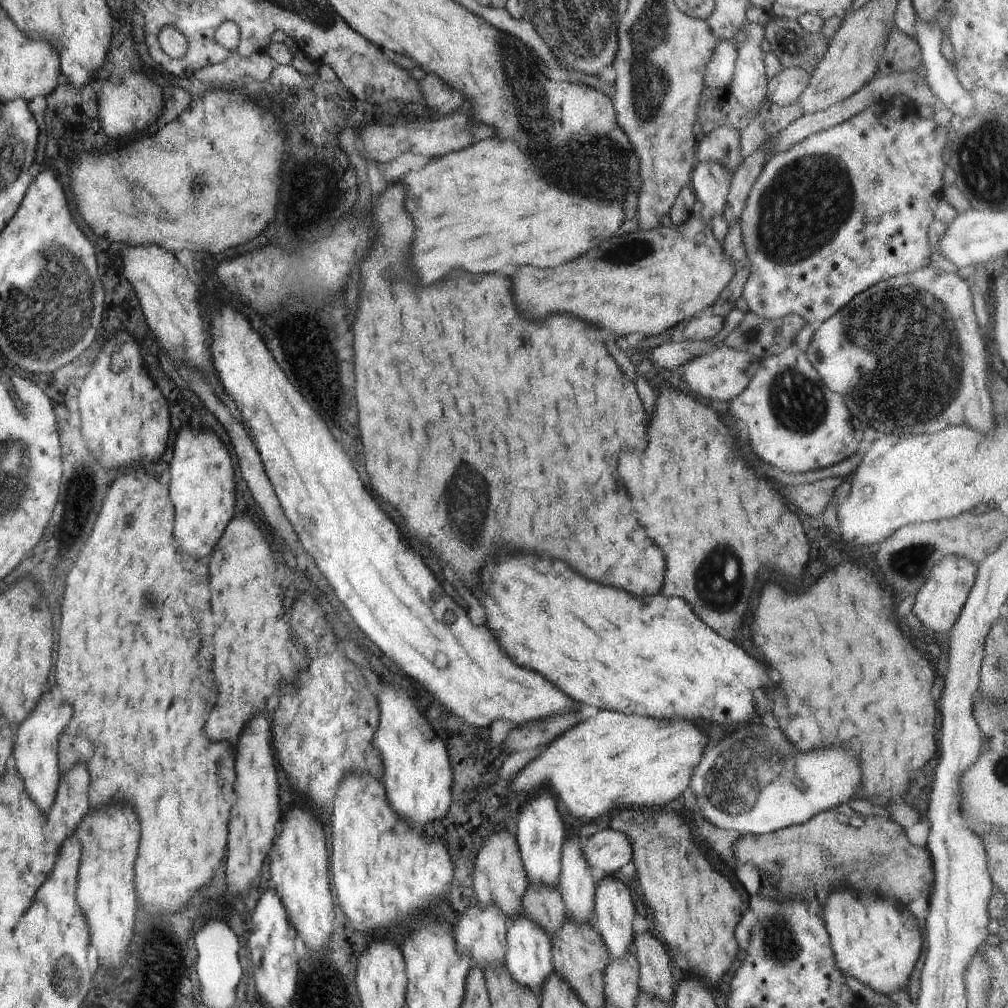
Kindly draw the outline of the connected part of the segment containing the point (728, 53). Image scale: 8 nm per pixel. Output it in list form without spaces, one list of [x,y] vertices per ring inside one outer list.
[[[730,40],[718,42],[707,64],[704,83],[714,89],[726,89],[732,82],[737,59],[737,49]]]

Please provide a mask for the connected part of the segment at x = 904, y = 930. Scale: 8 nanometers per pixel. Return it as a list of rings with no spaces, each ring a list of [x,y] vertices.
[[[844,890],[828,896],[822,913],[835,966],[842,975],[852,976],[870,987],[871,992],[876,991],[887,996],[908,986],[922,944],[920,932],[916,930],[916,920],[908,916],[910,912],[904,906],[890,904],[888,900],[878,898],[876,894],[854,896],[852,892]]]

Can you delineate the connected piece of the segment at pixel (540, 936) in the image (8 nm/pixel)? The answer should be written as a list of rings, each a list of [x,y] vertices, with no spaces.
[[[521,912],[508,921],[507,954],[503,963],[511,978],[523,988],[542,990],[554,973],[550,936]]]

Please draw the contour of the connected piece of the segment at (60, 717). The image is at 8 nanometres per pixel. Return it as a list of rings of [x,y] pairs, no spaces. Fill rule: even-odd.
[[[46,692],[46,698],[38,701],[37,708],[33,710],[26,721],[18,724],[17,744],[14,745],[14,758],[12,767],[17,774],[24,779],[25,790],[29,798],[36,803],[40,810],[48,813],[53,809],[57,799],[57,789],[60,783],[61,772],[58,772],[58,740],[61,740],[62,732],[66,724],[72,718],[72,708],[62,704],[60,700],[52,698]]]

